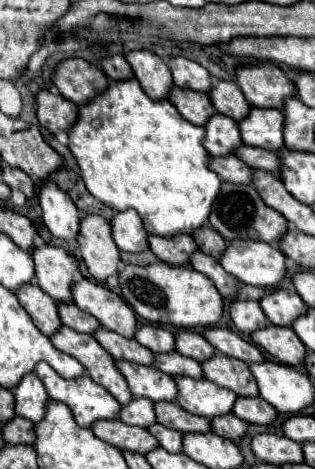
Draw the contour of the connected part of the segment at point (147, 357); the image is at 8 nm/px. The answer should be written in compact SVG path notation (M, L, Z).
M99 327L95 333L95 339L117 359L117 361L131 361L139 365L153 365L155 353L147 347L139 345L135 339L125 339L119 333L113 333L105 327Z

